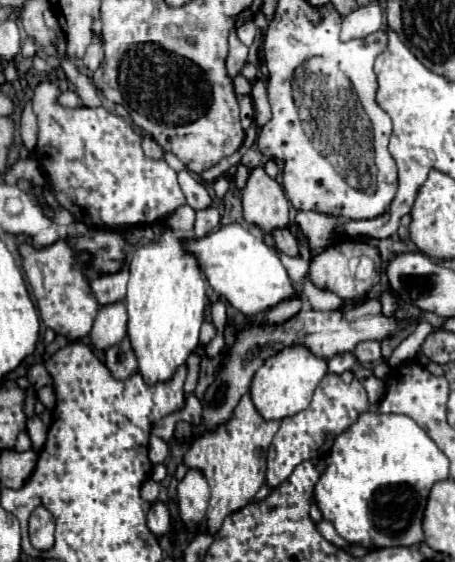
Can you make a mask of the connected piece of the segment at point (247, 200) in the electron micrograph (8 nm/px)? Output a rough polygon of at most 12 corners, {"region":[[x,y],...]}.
{"region":[[262,167],[242,189],[244,219],[264,231],[288,225],[282,185]]}

